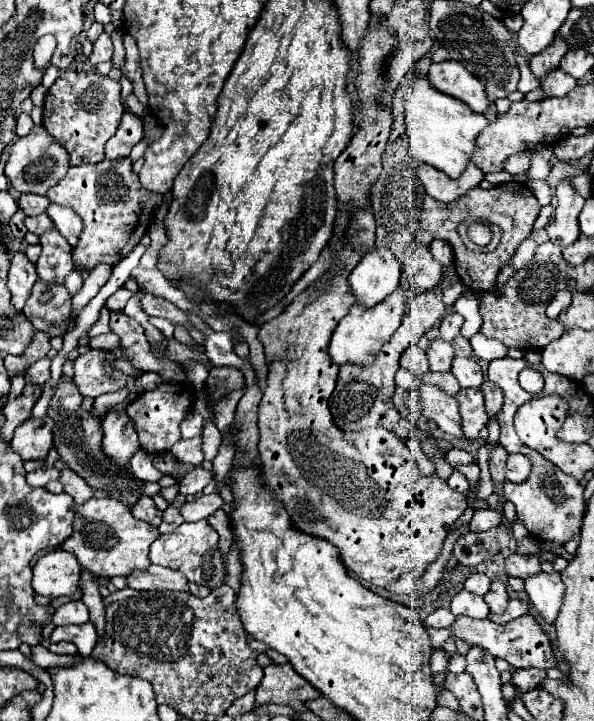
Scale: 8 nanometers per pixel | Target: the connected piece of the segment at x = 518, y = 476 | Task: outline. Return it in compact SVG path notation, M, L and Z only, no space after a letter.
M509 454L505 478L511 482L523 482L531 474L531 462L523 454Z

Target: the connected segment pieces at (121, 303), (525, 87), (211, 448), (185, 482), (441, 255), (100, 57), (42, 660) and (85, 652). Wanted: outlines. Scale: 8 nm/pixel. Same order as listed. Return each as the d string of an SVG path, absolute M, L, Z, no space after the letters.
M122 287L107 299L105 305L110 311L123 310L131 296L132 292Z
M517 48L517 62L519 62L519 70L521 70L521 80L519 80L517 90L527 94L527 92L535 90L539 86L539 82L537 82L537 78L533 78L533 72L529 70L529 62L523 58L521 48Z
M211 420L209 424L203 426L203 452L205 452L207 462L211 462L217 456L219 446L221 446L221 434L219 434L215 422Z
M199 466L197 470L189 472L181 482L179 482L179 492L201 492L209 482L211 482L211 472Z
M435 238L435 240L431 242L431 254L433 254L433 258L439 260L443 266L449 266L449 264L453 262L453 250L451 250L449 242L445 242L445 240Z
M103 32L95 42L93 42L93 52L89 56L91 64L99 64L99 62L107 62L113 56L113 44L107 32Z
M33 646L33 664L41 666L43 670L49 670L53 666L71 666L73 662L75 656L57 656L43 646Z
M91 622L85 624L71 624L71 626L59 626L51 634L51 642L73 642L79 648L81 656L91 656L95 644L97 644L97 630Z

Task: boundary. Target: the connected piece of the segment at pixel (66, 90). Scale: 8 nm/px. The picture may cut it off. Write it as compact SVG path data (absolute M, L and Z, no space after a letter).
M67 70L55 80L43 108L43 126L53 138L57 138L57 142L61 142L61 146L65 146L71 166L101 162L103 146L117 132L119 120L125 112L117 80L97 72L75 70Z

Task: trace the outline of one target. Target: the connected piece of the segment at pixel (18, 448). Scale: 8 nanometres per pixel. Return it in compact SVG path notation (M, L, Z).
M49 416L29 418L21 426L17 426L15 436L11 440L11 448L23 460L47 458L47 452L51 450L51 444L53 444L51 428L53 428L53 420Z

